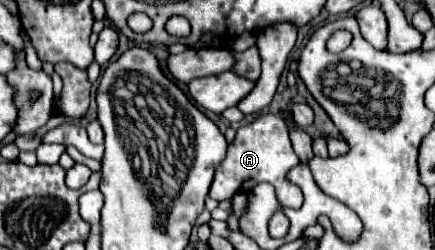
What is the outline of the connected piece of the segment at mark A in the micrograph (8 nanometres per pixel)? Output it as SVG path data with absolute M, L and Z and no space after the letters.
M278 114L258 116L252 124L242 126L236 132L234 142L228 146L226 158L218 164L208 196L216 200L226 200L226 198L232 198L236 192L244 192L244 190L254 188L260 182L268 182L274 186L277 199L282 207L300 208L304 200L302 192L298 186L286 180L288 170L294 168L296 164L298 164L298 156L292 150L290 134L288 134L284 120Z

